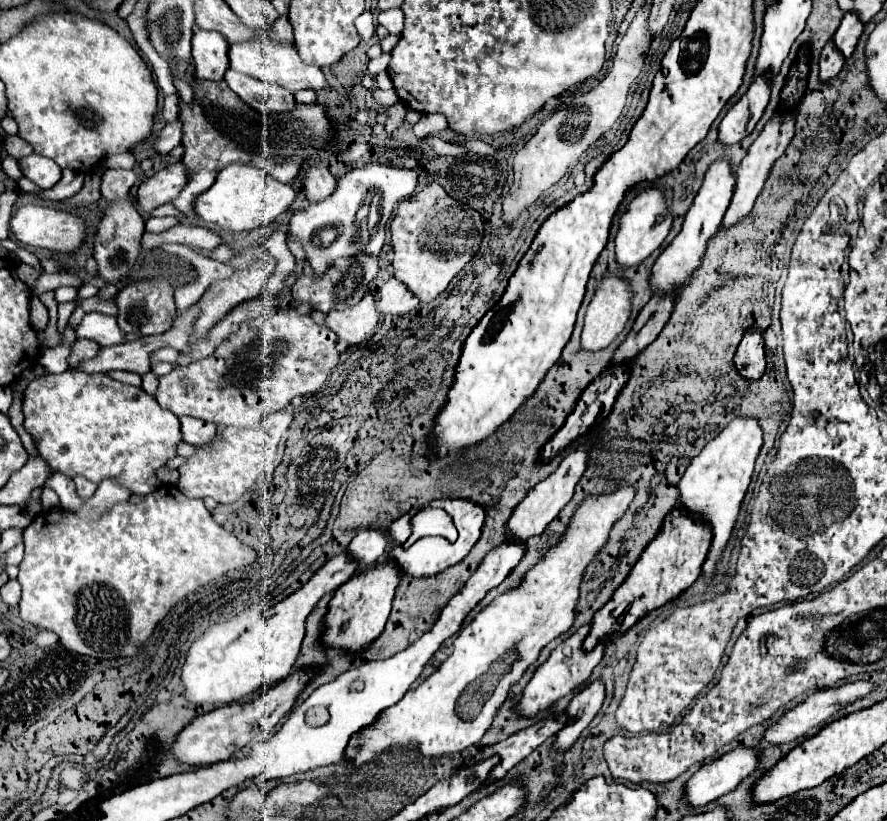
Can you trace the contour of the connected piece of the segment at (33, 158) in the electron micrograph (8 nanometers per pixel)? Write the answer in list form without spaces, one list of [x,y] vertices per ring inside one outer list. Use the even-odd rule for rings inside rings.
[[[31,154],[27,158],[21,158],[19,166],[23,170],[23,176],[33,180],[41,188],[51,188],[57,184],[57,180],[61,180],[61,168],[49,158]]]

